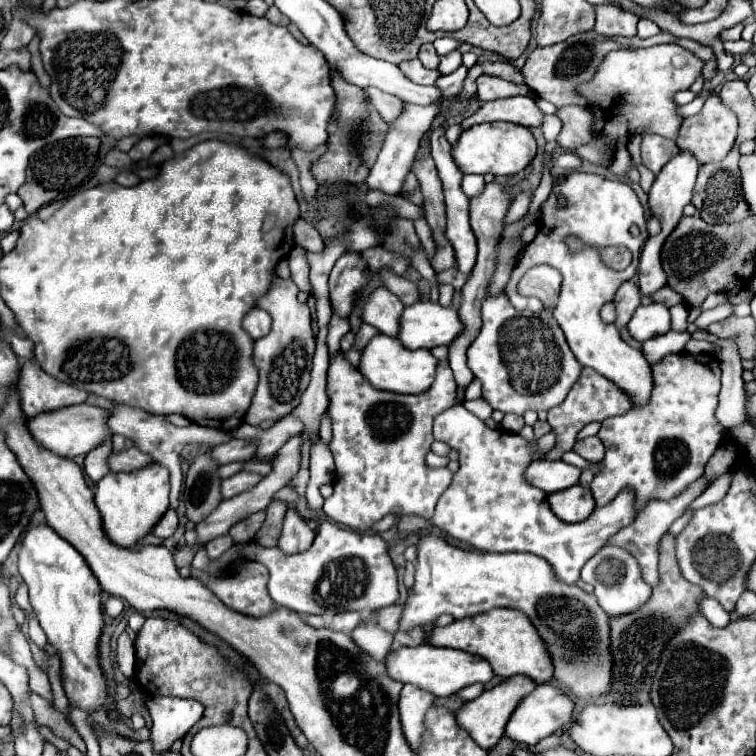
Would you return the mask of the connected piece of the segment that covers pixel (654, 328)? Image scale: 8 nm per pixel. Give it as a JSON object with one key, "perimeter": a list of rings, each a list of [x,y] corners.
{"perimeter":[[[661,303],[641,305],[629,321],[631,337],[641,343],[647,339],[653,339],[657,335],[665,335],[669,329],[671,329],[669,309]]]}

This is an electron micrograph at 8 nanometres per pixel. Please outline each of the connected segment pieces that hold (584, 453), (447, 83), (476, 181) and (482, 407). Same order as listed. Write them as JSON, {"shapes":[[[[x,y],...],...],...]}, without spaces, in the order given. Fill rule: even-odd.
{"shapes":[[[[587,437],[587,439],[577,441],[575,447],[573,447],[573,451],[579,453],[583,459],[593,461],[593,463],[601,461],[603,455],[605,455],[605,449],[603,449],[603,445],[601,445],[601,441],[597,437]]],[[[461,65],[457,71],[453,71],[453,73],[449,73],[449,75],[441,75],[441,79],[437,79],[435,85],[437,85],[439,89],[445,89],[445,91],[443,91],[445,99],[451,99],[451,97],[455,97],[455,95],[461,91],[465,77],[467,77],[467,67]]],[[[465,175],[463,177],[463,183],[461,183],[463,191],[467,197],[475,197],[483,191],[485,187],[485,181],[483,181],[483,175]]],[[[473,399],[473,401],[463,401],[463,407],[465,409],[469,409],[473,415],[477,415],[481,421],[485,421],[485,419],[489,419],[491,417],[491,413],[493,413],[493,409],[483,401],[483,399]]]]}

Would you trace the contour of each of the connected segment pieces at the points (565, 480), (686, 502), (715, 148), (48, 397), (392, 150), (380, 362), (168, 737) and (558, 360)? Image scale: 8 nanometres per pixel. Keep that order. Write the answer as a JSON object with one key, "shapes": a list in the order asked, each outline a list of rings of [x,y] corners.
{"shapes":[[[[547,459],[533,461],[525,471],[525,479],[533,487],[543,489],[547,495],[577,485],[579,475],[581,475],[579,467],[573,467],[565,461],[547,461]]],[[[699,477],[697,481],[693,481],[685,491],[681,491],[681,495],[669,499],[669,501],[649,501],[649,505],[645,505],[645,509],[639,511],[637,519],[621,529],[617,535],[613,535],[609,539],[609,545],[617,545],[617,547],[623,547],[627,549],[637,561],[639,561],[639,567],[643,571],[643,579],[649,583],[649,585],[657,585],[659,583],[659,577],[657,577],[657,557],[659,557],[659,541],[661,537],[665,535],[665,531],[671,527],[671,523],[681,517],[685,513],[685,509],[707,489],[709,481],[705,477]]],[[[711,95],[703,107],[703,111],[695,117],[687,117],[681,125],[677,147],[683,151],[691,151],[699,163],[719,163],[733,147],[737,137],[737,121],[735,115],[721,103],[717,95]]],[[[33,361],[23,363],[17,389],[21,395],[21,407],[27,417],[35,417],[39,413],[55,411],[69,405],[79,405],[89,397],[87,391],[53,379]]],[[[431,103],[429,107],[405,105],[405,111],[397,117],[397,123],[393,123],[393,127],[389,127],[387,137],[385,137],[383,147],[381,147],[381,153],[379,153],[373,169],[369,171],[369,177],[367,177],[367,187],[369,189],[379,189],[387,195],[401,193],[403,181],[413,167],[413,159],[415,159],[415,153],[419,149],[419,141],[425,135],[425,131],[429,131],[431,121],[435,119],[435,115],[439,111],[441,111],[441,103]]],[[[377,335],[371,339],[371,343],[365,347],[361,355],[359,371],[363,377],[377,389],[393,391],[393,393],[421,393],[427,391],[435,379],[437,359],[431,355],[429,349],[407,349],[401,347],[401,341],[389,335]]],[[[147,697],[153,727],[151,743],[157,755],[165,755],[171,745],[181,739],[205,713],[205,705],[197,699],[177,699],[177,697]]],[[[505,293],[497,297],[487,297],[481,307],[481,319],[483,327],[477,335],[477,339],[467,349],[467,365],[473,371],[473,375],[483,385],[483,399],[501,413],[515,413],[523,415],[525,411],[549,411],[565,401],[565,395],[573,387],[573,383],[579,379],[581,365],[571,353],[565,335],[557,321],[553,319],[551,311],[533,313],[531,311],[517,311]]]]}

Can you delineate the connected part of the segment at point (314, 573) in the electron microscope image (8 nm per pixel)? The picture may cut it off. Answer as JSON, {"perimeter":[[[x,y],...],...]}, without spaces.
{"perimeter":[[[321,521],[313,545],[303,553],[285,555],[279,551],[279,547],[267,549],[267,547],[253,543],[253,541],[251,543],[237,543],[229,551],[223,553],[219,560],[212,561],[205,571],[211,574],[217,569],[225,569],[237,557],[247,557],[257,563],[263,563],[269,569],[269,595],[271,595],[271,599],[277,605],[289,607],[297,613],[313,613],[313,615],[323,615],[325,611],[371,613],[375,609],[393,605],[399,597],[397,571],[395,571],[395,565],[387,553],[387,543],[377,533],[351,533],[351,529],[339,529],[339,525],[333,525],[329,521]]]}

